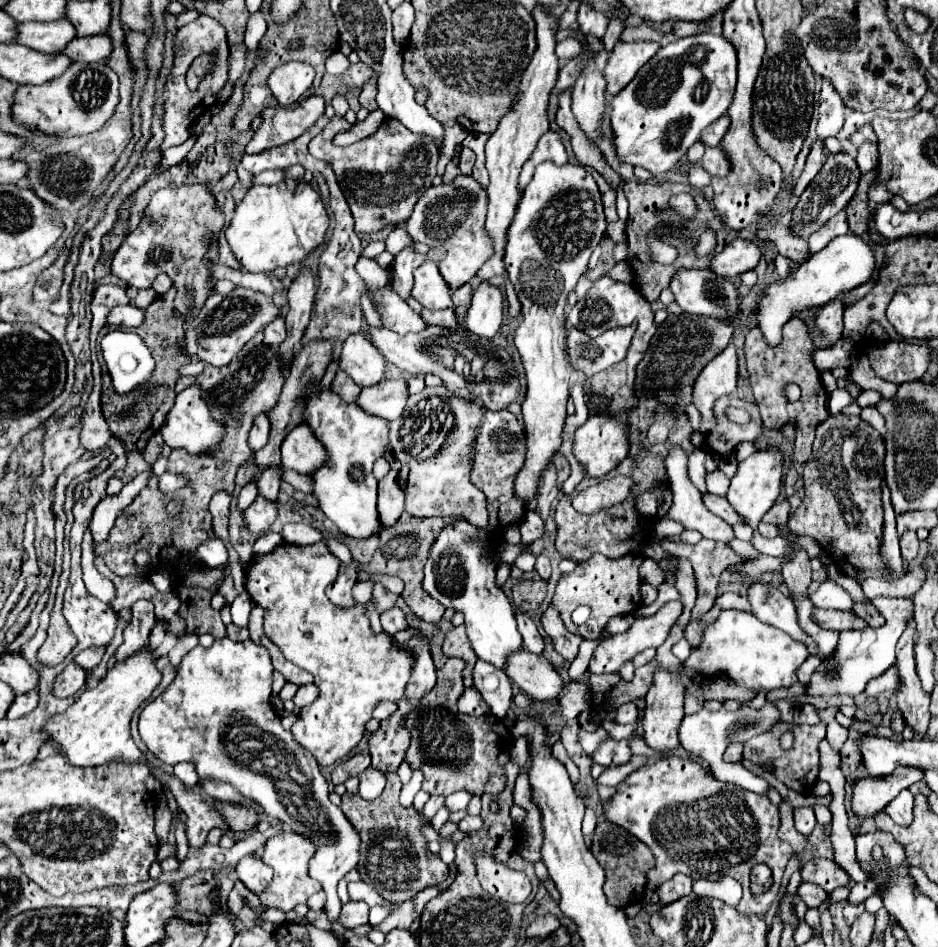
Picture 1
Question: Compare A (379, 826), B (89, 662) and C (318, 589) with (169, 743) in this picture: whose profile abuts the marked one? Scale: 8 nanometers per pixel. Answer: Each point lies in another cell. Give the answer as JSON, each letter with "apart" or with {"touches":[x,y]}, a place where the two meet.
{"A":{"touches":[355,831]},"B":"apart","C":{"touches":[306,748]}}

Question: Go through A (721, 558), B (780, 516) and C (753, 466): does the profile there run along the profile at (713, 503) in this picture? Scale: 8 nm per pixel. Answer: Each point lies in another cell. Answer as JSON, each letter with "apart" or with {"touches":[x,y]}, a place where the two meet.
{"A":"apart","B":"apart","C":{"touches":[735,510]}}

